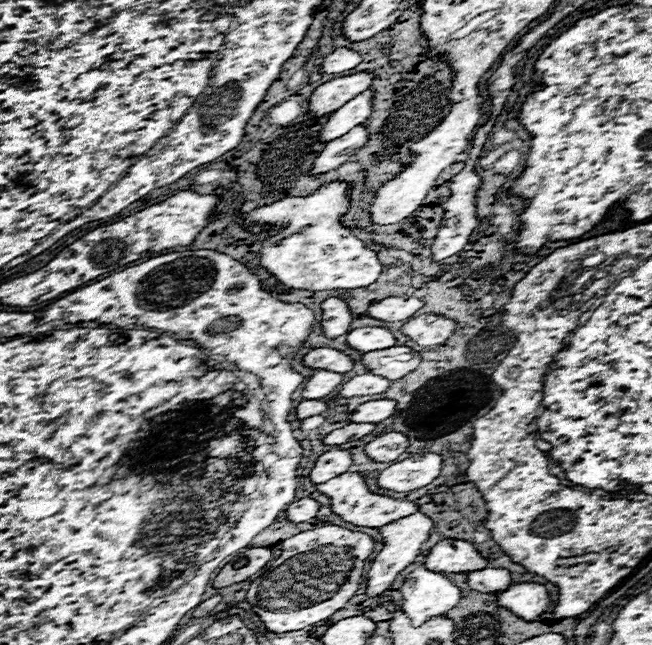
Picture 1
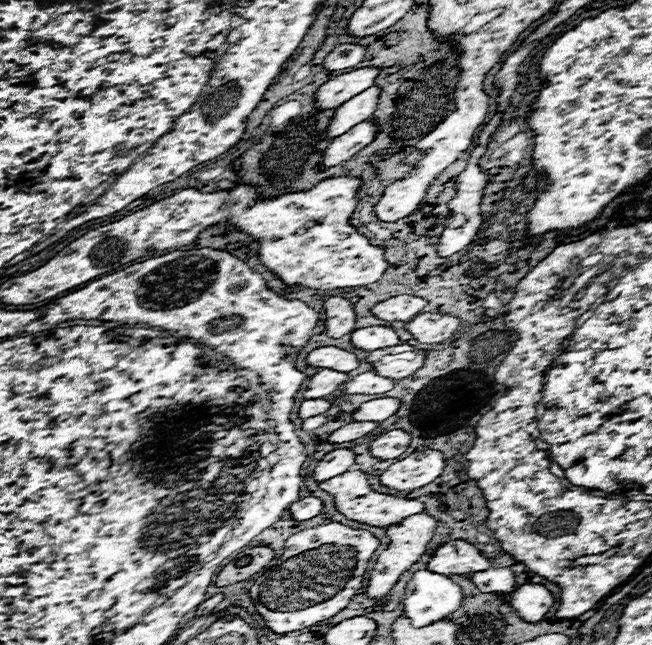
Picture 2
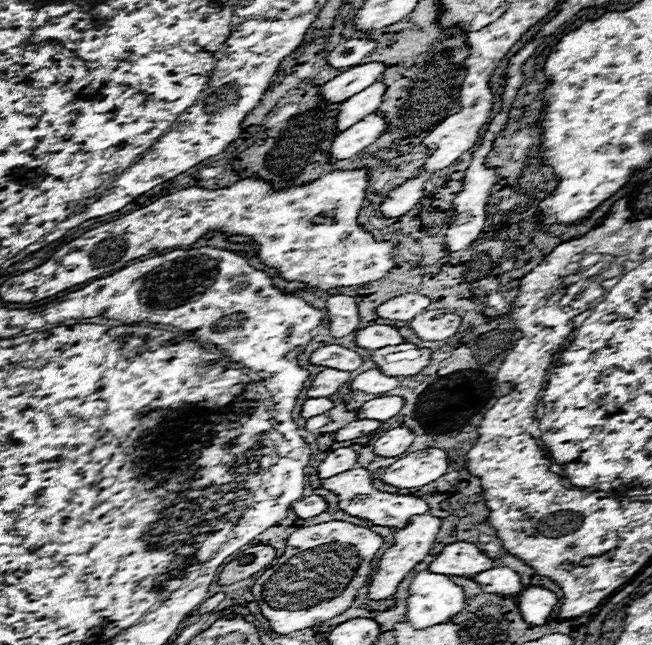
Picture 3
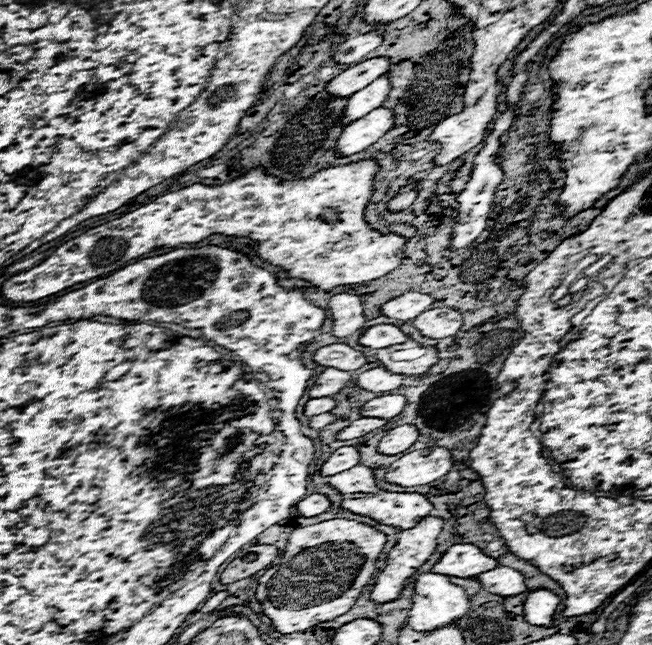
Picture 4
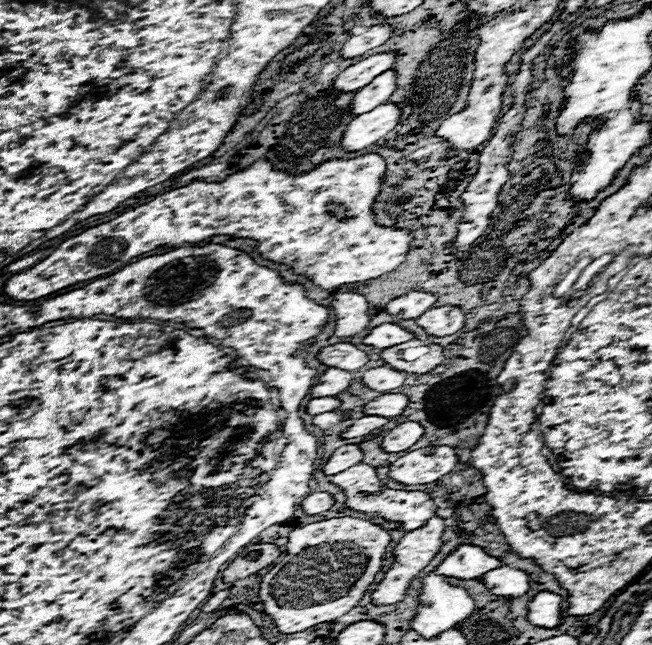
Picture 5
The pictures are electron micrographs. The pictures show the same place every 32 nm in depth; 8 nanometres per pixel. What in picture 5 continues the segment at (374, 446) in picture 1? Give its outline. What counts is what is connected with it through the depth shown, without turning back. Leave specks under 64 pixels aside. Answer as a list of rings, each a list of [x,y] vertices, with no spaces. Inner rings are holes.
[[[404,422],[392,428],[384,436],[382,448],[386,452],[402,452],[402,450],[408,450],[412,444],[416,444],[422,436],[424,436],[424,428],[420,422]]]

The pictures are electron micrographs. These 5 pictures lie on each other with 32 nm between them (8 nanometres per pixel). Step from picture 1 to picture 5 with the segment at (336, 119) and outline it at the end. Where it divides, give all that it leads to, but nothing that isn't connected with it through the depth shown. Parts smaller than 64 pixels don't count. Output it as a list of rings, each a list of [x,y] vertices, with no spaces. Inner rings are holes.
[[[394,68],[382,72],[380,76],[376,76],[370,84],[366,84],[364,88],[358,90],[358,94],[352,100],[352,114],[364,114],[384,102],[390,100],[392,92],[396,90],[396,72]]]

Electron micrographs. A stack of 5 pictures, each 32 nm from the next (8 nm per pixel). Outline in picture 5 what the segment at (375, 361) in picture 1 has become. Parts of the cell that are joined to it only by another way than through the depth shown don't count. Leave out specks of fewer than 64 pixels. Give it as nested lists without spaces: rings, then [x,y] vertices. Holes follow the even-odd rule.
[[[418,338],[380,350],[386,366],[412,372],[412,374],[426,374],[440,366],[440,360],[444,360],[444,348],[432,342],[422,342]]]

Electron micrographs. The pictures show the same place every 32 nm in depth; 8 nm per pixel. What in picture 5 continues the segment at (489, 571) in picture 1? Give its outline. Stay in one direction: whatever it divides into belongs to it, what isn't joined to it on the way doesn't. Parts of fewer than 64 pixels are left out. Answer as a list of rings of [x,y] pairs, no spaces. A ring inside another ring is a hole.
[[[510,566],[486,572],[486,576],[482,576],[482,582],[492,594],[504,598],[518,598],[530,590],[530,576],[524,570]]]

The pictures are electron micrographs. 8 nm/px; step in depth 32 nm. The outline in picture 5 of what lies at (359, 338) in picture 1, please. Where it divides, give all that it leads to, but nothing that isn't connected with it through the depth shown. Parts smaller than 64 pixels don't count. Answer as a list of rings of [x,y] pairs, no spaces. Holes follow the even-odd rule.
[[[382,324],[372,328],[372,332],[364,338],[364,344],[370,344],[374,348],[392,348],[396,344],[414,340],[414,332],[408,332],[406,328],[402,328],[400,324]]]

